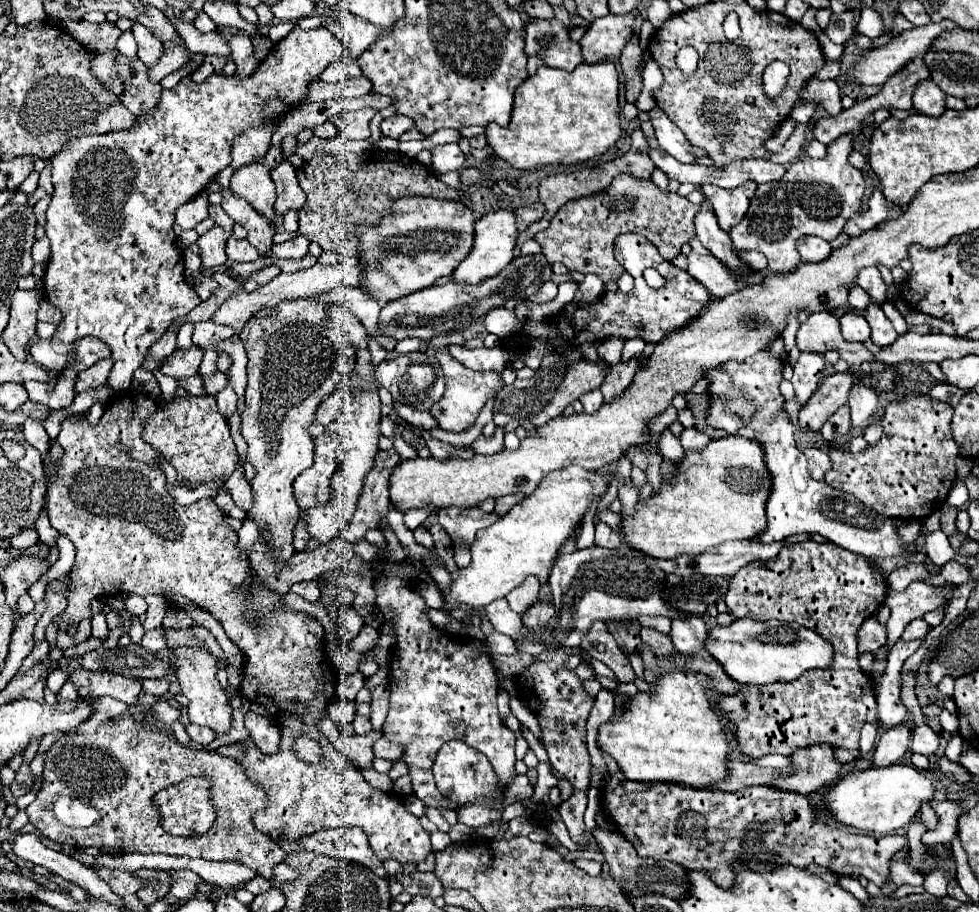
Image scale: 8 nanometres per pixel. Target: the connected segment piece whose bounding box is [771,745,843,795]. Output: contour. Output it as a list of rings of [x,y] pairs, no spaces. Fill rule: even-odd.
[[[825,745],[793,751],[789,759],[795,771],[791,775],[779,777],[771,785],[779,791],[809,795],[821,787],[827,787],[827,783],[833,783],[835,779],[839,779],[839,771],[843,769],[843,765],[835,759],[833,751]]]

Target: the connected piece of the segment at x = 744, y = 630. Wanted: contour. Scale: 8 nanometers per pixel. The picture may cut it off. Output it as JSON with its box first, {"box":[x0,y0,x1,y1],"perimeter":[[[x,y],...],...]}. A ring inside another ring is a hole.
{"box":[705,619,833,685],"perimeter":[[[735,619],[731,625],[715,625],[705,639],[707,653],[723,667],[723,671],[741,685],[765,685],[775,681],[795,681],[803,671],[825,669],[831,665],[833,651],[815,631],[799,623]]]}

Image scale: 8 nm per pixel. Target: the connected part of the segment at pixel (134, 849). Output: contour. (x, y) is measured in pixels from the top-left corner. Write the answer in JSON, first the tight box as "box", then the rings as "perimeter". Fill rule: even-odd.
{"box":[25,699,287,879],"perimeter":[[[159,699],[151,711],[151,725],[147,719],[137,723],[133,717],[121,717],[117,721],[107,719],[95,733],[69,731],[61,735],[45,753],[41,789],[37,791],[35,801],[25,809],[31,825],[47,839],[71,847],[107,847],[121,853],[167,853],[209,861],[241,861],[265,879],[271,879],[273,865],[283,863],[287,853],[253,825],[253,813],[267,805],[263,789],[255,787],[255,783],[247,779],[235,759],[223,757],[217,751],[189,749],[169,739],[171,731],[163,731],[161,723],[171,729],[179,715],[181,711],[177,707],[169,705],[167,699]],[[197,775],[209,779],[211,803],[217,817],[205,835],[187,839],[173,837],[161,829],[153,795],[185,777]],[[59,795],[79,797],[93,805],[101,813],[101,821],[85,829],[63,825],[53,813],[53,803]]]}

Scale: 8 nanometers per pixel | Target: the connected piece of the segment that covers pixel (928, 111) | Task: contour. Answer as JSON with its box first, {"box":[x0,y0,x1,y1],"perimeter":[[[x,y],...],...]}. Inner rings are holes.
{"box":[911,79,945,117],"perimeter":[[[931,79],[919,83],[911,99],[913,99],[913,107],[923,115],[939,117],[945,111],[945,93],[941,93]]]}

